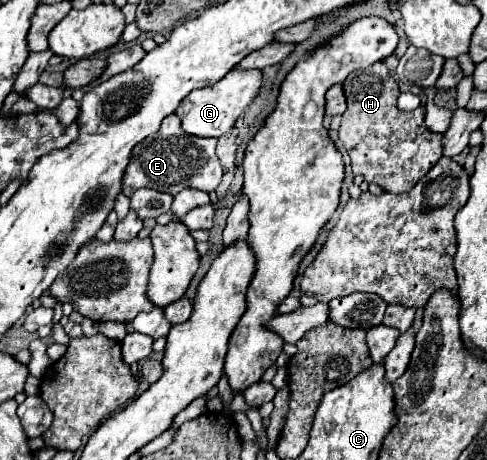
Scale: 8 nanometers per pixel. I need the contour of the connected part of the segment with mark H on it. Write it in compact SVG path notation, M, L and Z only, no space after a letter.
M384 62L352 72L344 80L344 94L348 108L342 114L338 134L350 154L352 172L362 174L368 184L376 182L384 192L408 192L442 158L444 134L436 134L426 128L426 108L402 112L396 106L400 88Z

